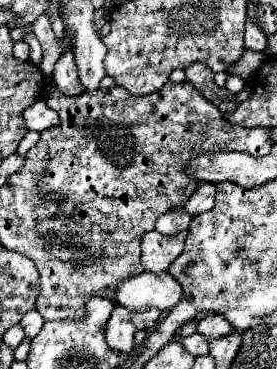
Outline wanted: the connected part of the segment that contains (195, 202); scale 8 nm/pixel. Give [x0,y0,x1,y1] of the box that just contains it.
[185,182,215,214]

